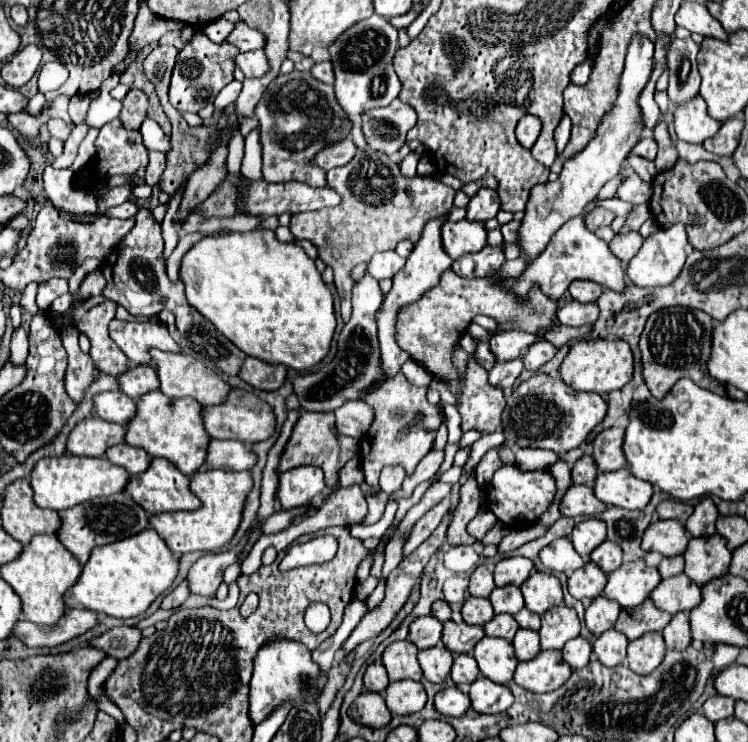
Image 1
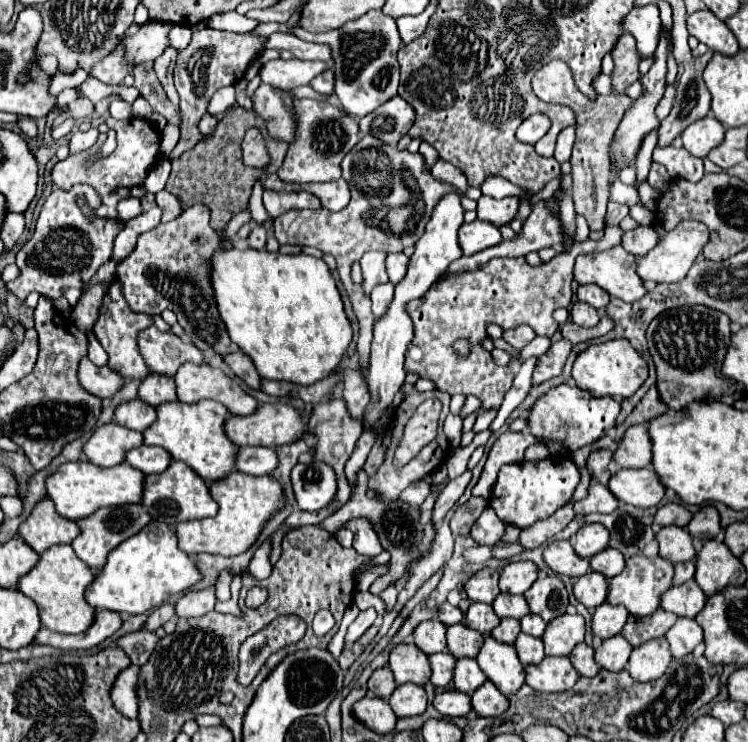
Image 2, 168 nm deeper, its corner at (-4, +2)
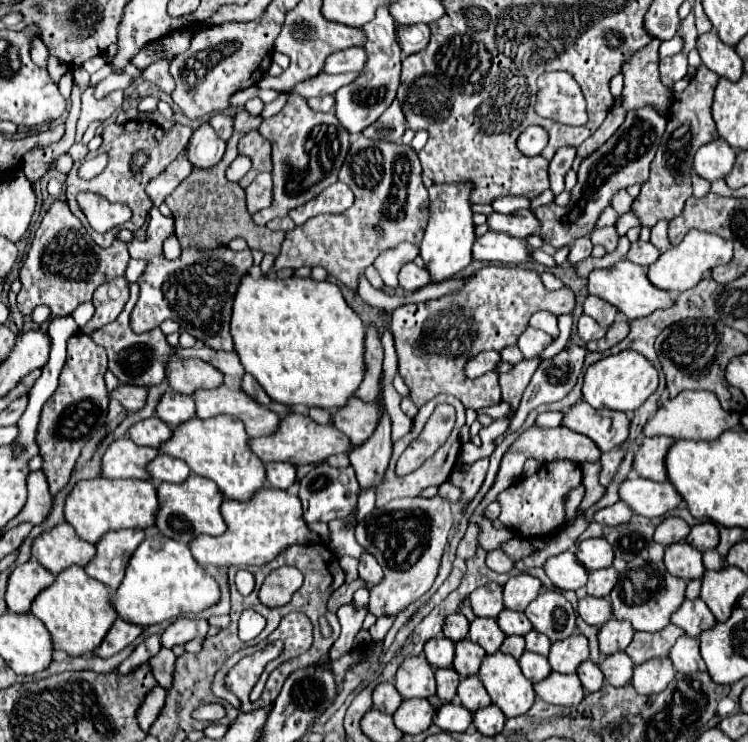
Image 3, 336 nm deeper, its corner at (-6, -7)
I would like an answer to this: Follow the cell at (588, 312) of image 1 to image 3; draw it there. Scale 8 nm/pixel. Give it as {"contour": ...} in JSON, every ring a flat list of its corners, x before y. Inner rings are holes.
{"contour":[[582,315,582,317,578,319,578,335,580,335,580,339,586,343,586,341,590,341,590,339,602,339,602,337,606,335,606,329,602,329,592,317]]}

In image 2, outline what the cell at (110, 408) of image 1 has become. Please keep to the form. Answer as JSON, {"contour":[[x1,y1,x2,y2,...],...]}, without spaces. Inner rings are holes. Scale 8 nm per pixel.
{"contour":[[132,400,132,402,124,402,116,408,114,414,116,422,130,428,130,430,138,430,144,432,146,428,150,428,156,420,156,408,154,406,144,406,142,400]]}

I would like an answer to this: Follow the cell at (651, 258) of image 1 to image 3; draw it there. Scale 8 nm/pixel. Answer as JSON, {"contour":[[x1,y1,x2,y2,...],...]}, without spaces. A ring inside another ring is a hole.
{"contour":[[690,229,690,233,686,233,686,237,682,239,680,245,676,247,670,247,668,251,664,251,656,263,652,263,648,267,648,279,658,287,658,289,664,289,668,293,682,293,682,291,688,291,690,287,694,287,702,277,704,277,704,271,716,267,716,265,722,265,722,263,728,263,732,259,732,245,730,241,718,237,718,235,710,235,710,233,704,233,704,231,698,231,698,229]]}

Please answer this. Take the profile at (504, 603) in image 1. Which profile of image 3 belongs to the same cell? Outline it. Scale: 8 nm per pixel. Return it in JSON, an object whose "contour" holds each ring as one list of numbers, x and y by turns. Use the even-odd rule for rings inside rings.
{"contour":[[504,609,498,615,498,625,506,635,526,635,532,629,528,617,522,611,512,611,512,609]]}

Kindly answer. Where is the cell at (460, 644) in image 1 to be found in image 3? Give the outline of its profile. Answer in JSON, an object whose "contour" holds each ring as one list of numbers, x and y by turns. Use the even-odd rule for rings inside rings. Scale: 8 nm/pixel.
{"contour":[[462,639,456,643,456,655,454,655,454,669,462,675,462,677,468,677,468,675,476,675,478,669,480,669,480,663,484,659,486,651,472,643,470,639]]}

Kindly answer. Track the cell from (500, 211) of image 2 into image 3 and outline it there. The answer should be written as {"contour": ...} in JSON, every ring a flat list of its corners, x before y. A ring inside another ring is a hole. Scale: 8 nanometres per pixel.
{"contour":[[520,209,516,213,510,215,502,215,502,213,490,213,488,215,488,227,492,231,500,231,500,233,508,233,512,237,524,239,530,233,534,233,534,227,538,229,538,219,534,217,532,211,528,209]]}

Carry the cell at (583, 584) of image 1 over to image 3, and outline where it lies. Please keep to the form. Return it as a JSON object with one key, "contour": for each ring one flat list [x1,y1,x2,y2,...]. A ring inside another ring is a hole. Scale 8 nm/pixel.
{"contour":[[590,595,578,599,578,613,588,625,596,625,596,627,604,625,612,617,610,601,602,597,590,597]]}

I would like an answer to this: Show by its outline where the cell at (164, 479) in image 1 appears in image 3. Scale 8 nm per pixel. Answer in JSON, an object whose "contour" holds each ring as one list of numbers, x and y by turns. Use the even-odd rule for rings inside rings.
{"contour":[[190,475,184,483,160,483,158,485,158,501,160,509,156,513,156,527,162,535,188,543,192,537,200,533,208,535,222,535,226,531,226,523,220,515,220,505,224,501,222,493,216,489,214,483,210,483,204,477]]}

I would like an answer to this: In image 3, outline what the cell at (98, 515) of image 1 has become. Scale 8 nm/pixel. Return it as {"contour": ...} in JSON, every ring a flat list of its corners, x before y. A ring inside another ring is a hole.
{"contour":[[120,529,106,533,102,541,98,541,96,555,90,559,84,571,114,591,124,579,128,559,142,541,144,529]]}

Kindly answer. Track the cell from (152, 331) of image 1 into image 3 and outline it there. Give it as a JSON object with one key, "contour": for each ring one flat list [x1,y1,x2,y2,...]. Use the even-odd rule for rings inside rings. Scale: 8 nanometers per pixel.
{"contour":[[174,353,166,367,166,381,174,391,192,395,196,389,220,387,224,375,198,357,180,357]]}

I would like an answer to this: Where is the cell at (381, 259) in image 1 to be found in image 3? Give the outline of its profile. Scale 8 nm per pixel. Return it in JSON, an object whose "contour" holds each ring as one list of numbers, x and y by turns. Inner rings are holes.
{"contour":[[406,263,398,273,398,281,400,281,400,287,404,291,416,291,422,285,430,283,430,275,428,275,426,269,416,267,414,263]]}

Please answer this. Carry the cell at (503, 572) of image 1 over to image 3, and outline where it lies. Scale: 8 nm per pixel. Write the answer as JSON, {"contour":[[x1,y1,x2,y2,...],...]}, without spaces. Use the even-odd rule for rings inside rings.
{"contour":[[520,573,508,579,504,585,504,607,514,611,524,611,528,603,540,593,540,579,528,573]]}

